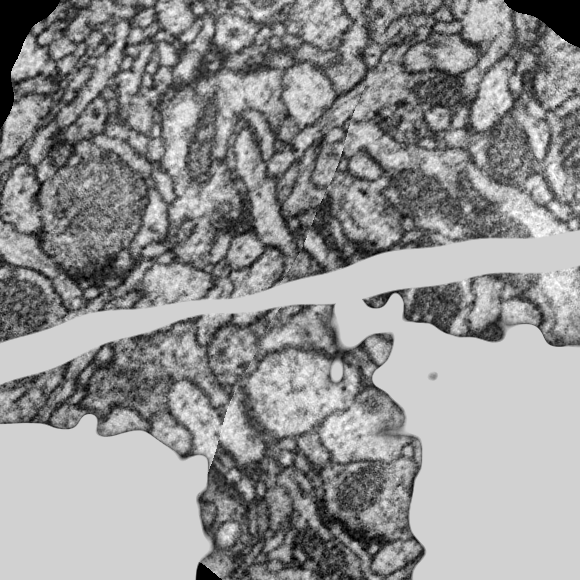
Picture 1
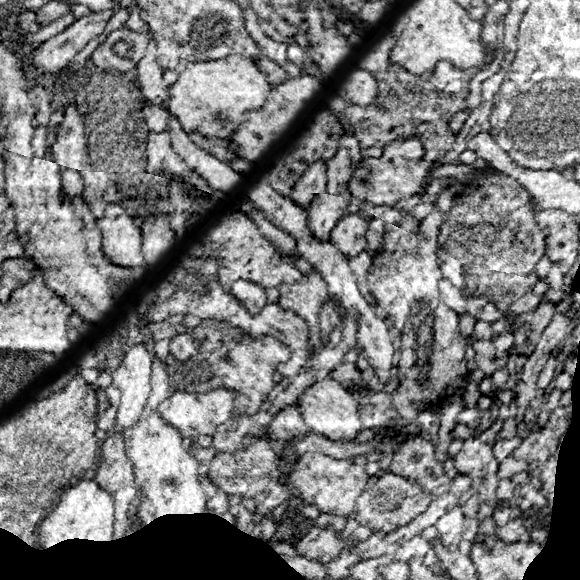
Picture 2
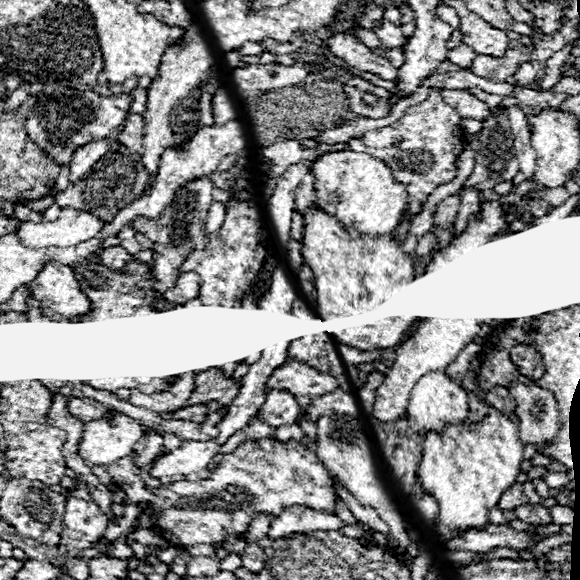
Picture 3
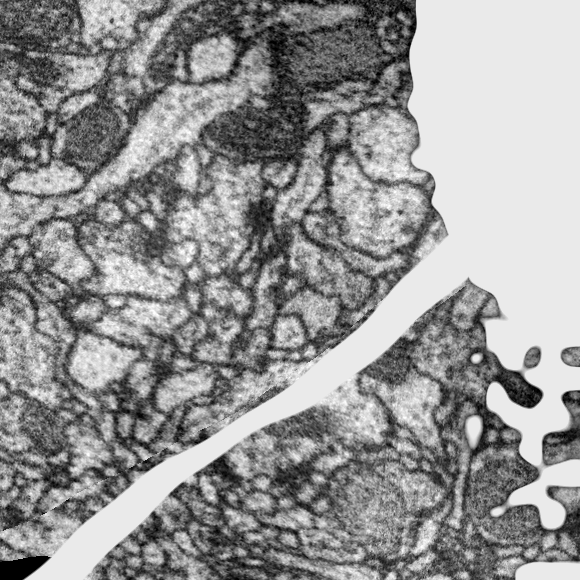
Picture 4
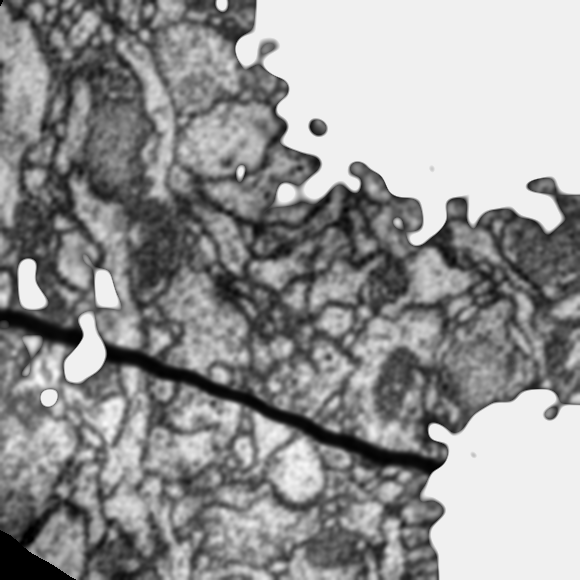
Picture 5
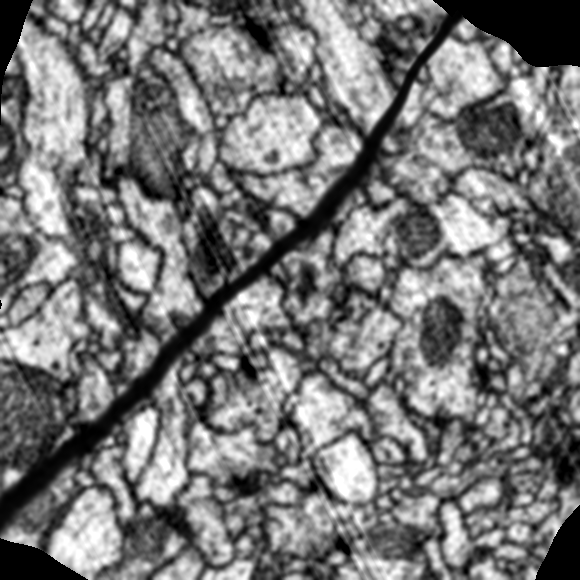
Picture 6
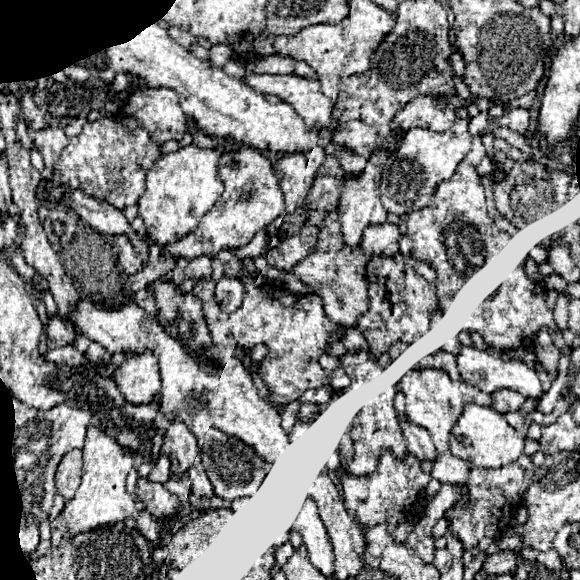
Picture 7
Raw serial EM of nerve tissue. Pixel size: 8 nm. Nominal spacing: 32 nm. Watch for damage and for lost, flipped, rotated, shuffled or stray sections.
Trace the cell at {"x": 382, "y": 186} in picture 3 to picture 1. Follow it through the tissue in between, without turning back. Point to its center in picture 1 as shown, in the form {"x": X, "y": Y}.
{"x": 376, "y": 425}

